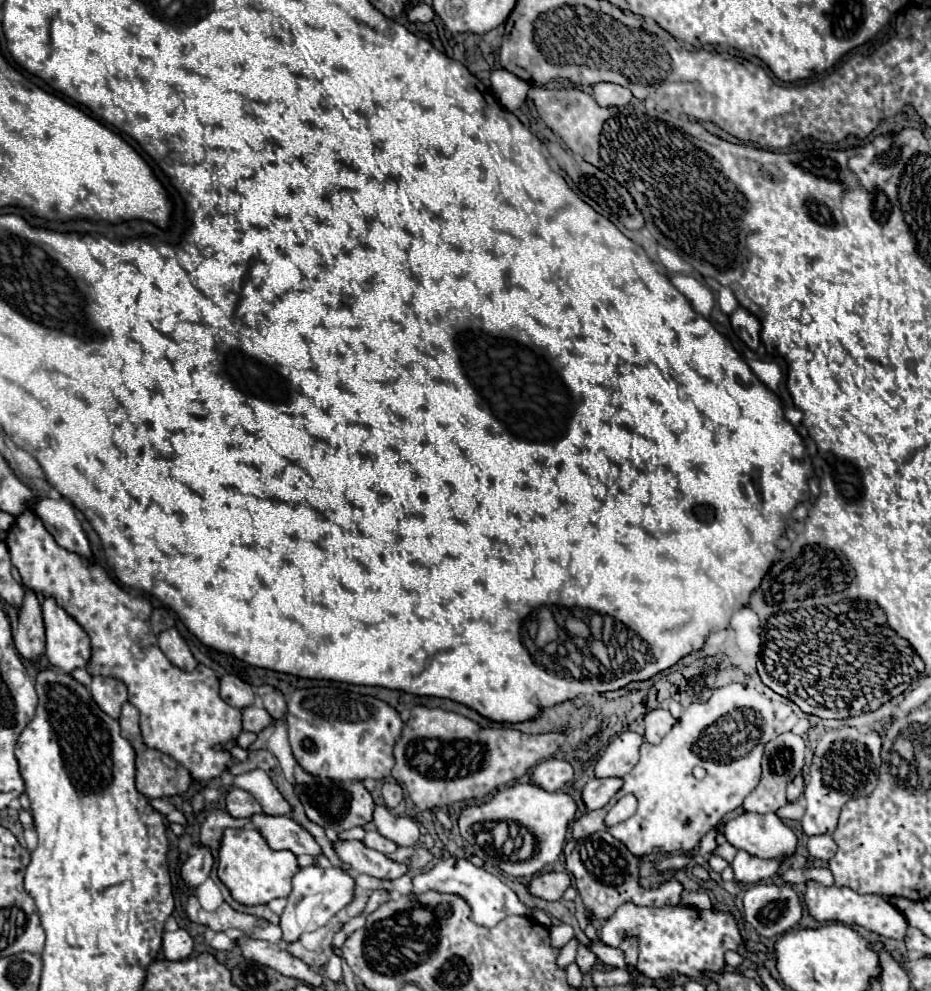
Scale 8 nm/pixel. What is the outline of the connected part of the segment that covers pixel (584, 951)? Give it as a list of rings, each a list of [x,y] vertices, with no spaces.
[[[579,943],[579,949],[577,949],[577,965],[581,967],[581,971],[583,971],[583,973],[591,971],[593,965],[595,965],[595,961],[597,961],[597,957],[595,957],[595,953],[589,949],[589,945]]]

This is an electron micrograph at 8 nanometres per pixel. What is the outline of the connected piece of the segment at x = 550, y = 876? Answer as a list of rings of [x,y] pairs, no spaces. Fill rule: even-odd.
[[[555,871],[535,877],[529,885],[533,895],[543,897],[547,901],[561,901],[567,887],[571,887],[571,875],[569,873],[555,873]]]

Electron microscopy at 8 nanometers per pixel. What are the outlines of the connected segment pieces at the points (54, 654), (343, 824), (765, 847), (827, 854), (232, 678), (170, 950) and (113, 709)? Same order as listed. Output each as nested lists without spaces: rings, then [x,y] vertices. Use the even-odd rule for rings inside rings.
[[[51,597],[43,603],[43,619],[47,633],[45,649],[51,665],[65,673],[87,667],[91,659],[91,641],[85,629]]]
[[[299,765],[295,767],[295,795],[297,799],[303,803],[303,809],[305,809],[305,815],[321,825],[323,829],[333,829],[337,833],[341,831],[347,831],[351,827],[365,827],[373,821],[373,809],[375,809],[375,803],[371,799],[371,793],[361,785],[361,783],[353,783],[353,781],[333,781],[333,779],[321,779],[321,777],[315,777],[307,771],[303,771]]]
[[[743,811],[725,823],[723,835],[733,847],[743,849],[743,851],[757,855],[757,857],[767,857],[767,859],[789,857],[795,853],[795,847],[797,847],[795,833],[775,813],[760,815]]]
[[[815,835],[815,837],[809,837],[807,849],[809,849],[811,857],[821,859],[821,861],[829,861],[835,855],[837,845],[831,839],[831,835]]]
[[[223,675],[221,677],[221,697],[231,707],[243,709],[255,703],[255,693],[249,683],[241,681],[237,675]]]
[[[185,929],[163,935],[165,959],[181,961],[181,959],[187,959],[191,955],[191,951],[193,951],[193,939]]]
[[[95,675],[95,677],[93,677],[93,683],[89,685],[89,691],[91,691],[95,703],[97,703],[109,717],[119,719],[121,705],[127,701],[125,685],[123,685],[119,679]]]

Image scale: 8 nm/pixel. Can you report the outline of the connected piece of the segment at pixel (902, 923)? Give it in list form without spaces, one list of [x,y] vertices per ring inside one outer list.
[[[809,881],[807,883],[807,893],[805,893],[805,903],[807,903],[807,909],[809,913],[825,923],[825,921],[839,921],[839,923],[845,923],[845,925],[861,925],[881,937],[887,937],[887,939],[903,939],[905,933],[907,933],[907,919],[903,917],[903,913],[899,913],[899,909],[895,909],[895,905],[883,901],[879,895],[861,895],[849,887],[825,887],[825,885],[819,885],[815,881]]]

